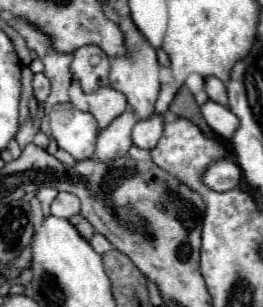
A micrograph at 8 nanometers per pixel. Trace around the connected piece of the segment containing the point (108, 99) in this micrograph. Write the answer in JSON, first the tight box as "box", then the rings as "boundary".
{"box":[69,82,127,132],"boundary":[[[71,82],[69,96],[75,108],[79,108],[81,112],[91,112],[95,116],[99,132],[127,110],[127,100],[123,98],[123,94],[111,88],[97,90],[95,94],[83,94],[83,90],[79,90],[79,84]]]}

